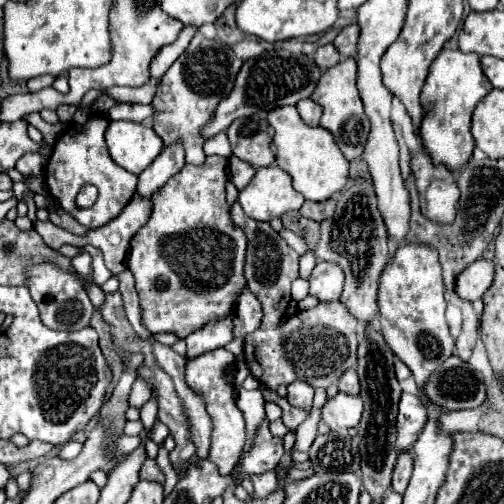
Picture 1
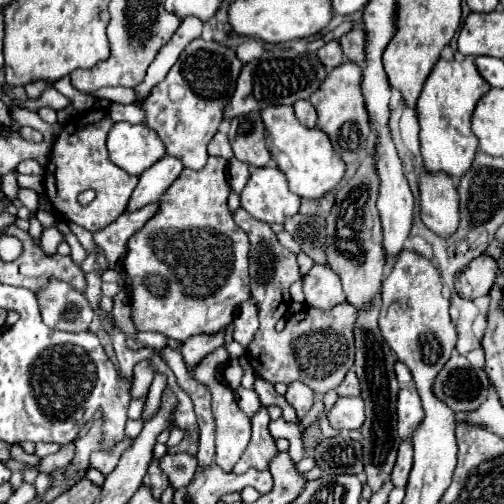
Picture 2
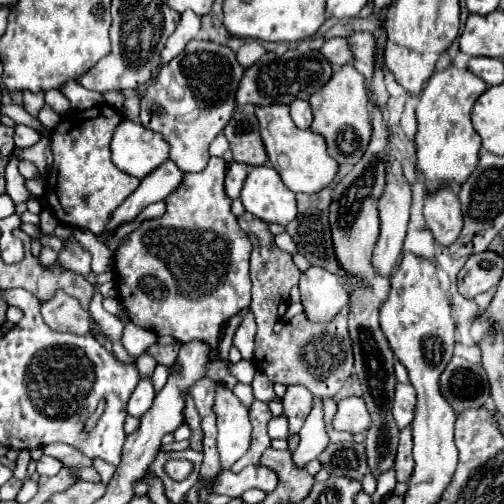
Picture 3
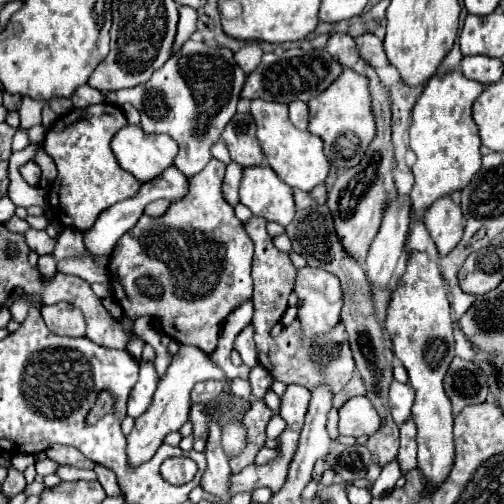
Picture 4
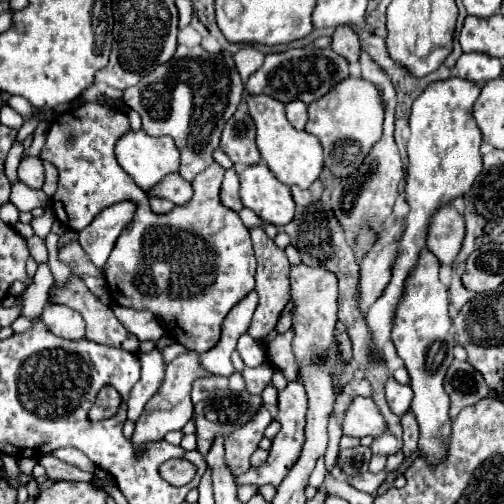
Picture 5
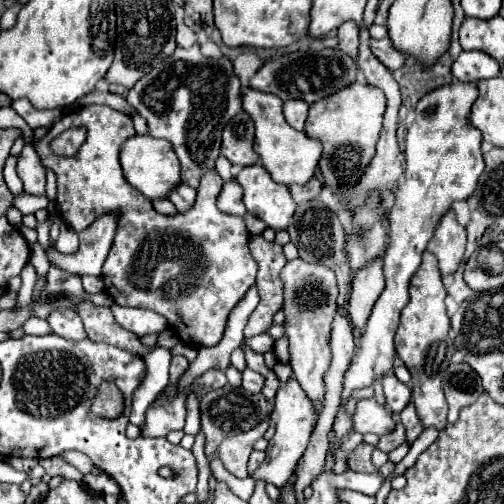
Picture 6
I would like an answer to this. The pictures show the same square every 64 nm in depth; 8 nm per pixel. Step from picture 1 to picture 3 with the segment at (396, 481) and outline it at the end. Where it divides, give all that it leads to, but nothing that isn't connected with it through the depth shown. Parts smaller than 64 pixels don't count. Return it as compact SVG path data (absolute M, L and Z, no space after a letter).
M412 428L400 430L400 446L394 464L398 482L408 482L414 472L414 458L412 458Z

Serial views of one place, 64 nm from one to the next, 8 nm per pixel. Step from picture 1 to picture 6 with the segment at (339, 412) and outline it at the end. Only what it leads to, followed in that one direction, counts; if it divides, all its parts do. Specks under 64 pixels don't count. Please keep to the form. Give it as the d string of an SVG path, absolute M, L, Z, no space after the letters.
M374 398L360 400L352 420L354 420L356 432L360 432L360 434L374 432L378 436L392 432L392 428L396 428L396 424L398 424L394 414L386 406L380 406Z

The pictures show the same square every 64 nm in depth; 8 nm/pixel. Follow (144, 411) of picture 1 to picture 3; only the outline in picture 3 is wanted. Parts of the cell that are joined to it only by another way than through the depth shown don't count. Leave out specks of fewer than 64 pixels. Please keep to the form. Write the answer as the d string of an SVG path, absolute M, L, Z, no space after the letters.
M158 363L151 377L155 393L163 388L164 384L167 382L168 376L169 373L167 367Z

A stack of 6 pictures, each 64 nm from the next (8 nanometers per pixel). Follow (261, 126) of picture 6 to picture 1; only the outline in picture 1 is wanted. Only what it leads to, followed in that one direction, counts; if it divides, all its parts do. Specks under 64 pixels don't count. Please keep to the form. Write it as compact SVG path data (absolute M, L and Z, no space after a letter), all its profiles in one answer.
M294 106L268 112L268 124L274 128L272 144L276 148L276 164L292 176L292 186L296 192L302 192L306 200L322 202L344 188L348 180L348 160L342 156L326 128L306 126Z

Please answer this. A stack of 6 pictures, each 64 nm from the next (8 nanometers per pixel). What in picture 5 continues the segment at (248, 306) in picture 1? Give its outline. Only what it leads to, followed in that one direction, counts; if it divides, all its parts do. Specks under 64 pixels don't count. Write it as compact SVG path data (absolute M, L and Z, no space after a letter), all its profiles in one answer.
M242 334L242 336L240 336L236 350L240 352L240 356L242 356L242 360L244 360L244 364L246 364L248 368L258 368L258 366L264 362L264 358L266 358L266 352L260 350L260 348L256 346L254 338L250 338L248 334Z

